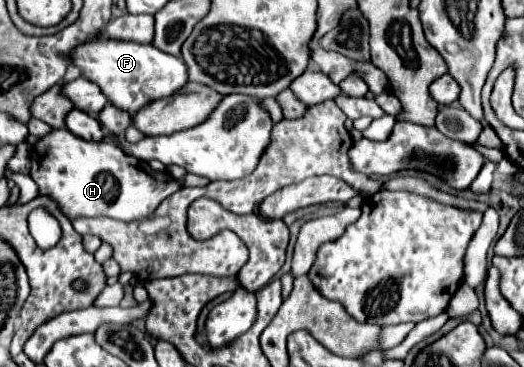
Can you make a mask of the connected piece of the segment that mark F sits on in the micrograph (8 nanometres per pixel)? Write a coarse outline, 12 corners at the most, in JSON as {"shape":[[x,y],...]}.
{"shape":[[99,33],[71,65],[137,113],[187,83],[181,59]]}

